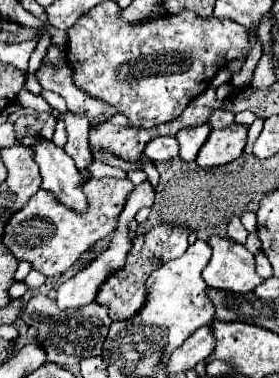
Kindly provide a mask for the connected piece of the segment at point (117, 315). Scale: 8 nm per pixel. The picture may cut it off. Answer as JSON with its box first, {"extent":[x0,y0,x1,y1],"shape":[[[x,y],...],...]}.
{"extent":[96,224,188,320],"shape":[[[160,224],[160,226],[150,228],[150,232],[146,232],[146,234],[134,236],[132,248],[126,256],[126,264],[102,282],[102,286],[98,288],[98,294],[96,294],[96,302],[108,308],[108,314],[112,320],[134,318],[146,302],[146,280],[154,270],[154,262],[156,260],[160,260],[160,262],[174,260],[174,258],[182,256],[186,248],[188,248],[188,230],[186,228]]]}

